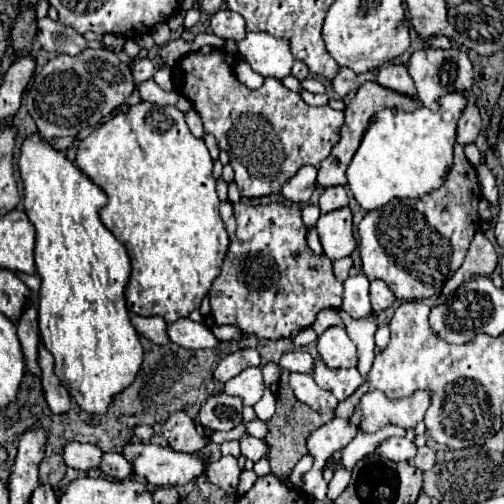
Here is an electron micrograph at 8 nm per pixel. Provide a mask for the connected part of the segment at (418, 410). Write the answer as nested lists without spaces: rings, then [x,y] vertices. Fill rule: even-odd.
[[[373,390],[367,392],[353,408],[349,422],[355,424],[365,434],[375,432],[387,424],[395,424],[409,430],[423,420],[429,404],[431,404],[431,394],[427,394],[425,390],[417,390],[413,396],[397,400],[387,398],[379,390]]]

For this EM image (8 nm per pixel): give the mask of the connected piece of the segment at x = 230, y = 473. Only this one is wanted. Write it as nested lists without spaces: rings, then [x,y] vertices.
[[[221,456],[219,460],[211,462],[209,468],[207,468],[209,482],[217,484],[219,488],[231,488],[231,490],[227,490],[227,494],[231,498],[235,498],[239,474],[241,474],[241,470],[237,466],[237,458],[233,458],[233,456]]]

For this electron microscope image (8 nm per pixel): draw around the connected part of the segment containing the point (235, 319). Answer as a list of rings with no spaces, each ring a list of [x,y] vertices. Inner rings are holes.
[[[239,202],[233,204],[233,210],[237,218],[235,240],[229,244],[221,274],[209,292],[211,316],[217,324],[235,324],[247,334],[267,340],[281,340],[309,328],[321,310],[341,306],[343,284],[333,276],[333,262],[325,254],[315,256],[307,246],[307,226],[301,220],[301,210],[297,204],[249,206]]]

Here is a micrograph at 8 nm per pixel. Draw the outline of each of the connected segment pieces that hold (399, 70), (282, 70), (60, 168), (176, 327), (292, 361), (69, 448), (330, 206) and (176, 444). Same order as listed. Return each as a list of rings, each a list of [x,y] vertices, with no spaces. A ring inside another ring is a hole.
[[[385,64],[383,68],[379,68],[377,82],[383,88],[389,88],[393,92],[399,92],[399,94],[405,94],[405,96],[411,96],[417,100],[417,90],[415,90],[413,78],[409,76],[409,72],[403,64],[399,64],[399,66],[397,64]]]
[[[249,32],[245,40],[239,44],[239,58],[249,62],[255,72],[271,78],[285,78],[291,72],[295,62],[289,42],[283,38],[275,38],[267,32]]]
[[[35,132],[35,134],[25,136],[25,140],[21,144],[21,154],[19,154],[17,166],[19,166],[21,180],[23,180],[23,190],[25,190],[23,206],[25,206],[25,212],[27,212],[29,220],[33,222],[33,226],[37,230],[37,236],[35,236],[35,266],[37,266],[37,276],[41,278],[41,288],[39,288],[39,332],[41,332],[41,340],[47,346],[47,350],[55,356],[55,374],[57,374],[57,378],[61,382],[69,384],[71,388],[77,388],[77,404],[83,406],[83,410],[87,410],[91,414],[103,414],[103,410],[107,410],[107,406],[111,404],[111,398],[115,394],[119,394],[119,390],[125,390],[135,380],[135,376],[141,368],[141,362],[143,362],[143,348],[141,348],[141,342],[139,342],[139,334],[129,322],[129,312],[127,312],[125,296],[123,296],[129,274],[131,274],[129,254],[127,254],[125,246],[99,220],[99,210],[107,204],[107,194],[95,182],[91,182],[91,178],[85,176],[75,166],[73,160],[67,158],[67,150],[55,150],[51,146],[51,142],[47,142],[41,134]]]
[[[179,318],[177,322],[169,324],[167,328],[171,342],[183,346],[183,348],[217,348],[219,340],[213,336],[213,332],[201,324],[201,322],[193,322],[189,318]]]
[[[291,350],[287,354],[281,356],[279,366],[289,370],[289,372],[307,372],[311,374],[311,366],[315,364],[315,360],[311,358],[311,354],[307,350]]]
[[[69,442],[65,446],[63,458],[67,462],[67,466],[79,470],[79,472],[89,472],[95,470],[101,462],[101,448],[99,446],[91,446],[91,444],[81,444],[81,442]]]
[[[343,186],[325,188],[325,192],[319,198],[319,208],[321,208],[323,214],[327,214],[331,210],[337,210],[337,208],[345,208],[347,204],[349,204],[349,196],[347,196]]]
[[[175,412],[163,424],[163,436],[173,450],[193,454],[207,444],[207,438],[199,436],[193,420],[185,412]]]

